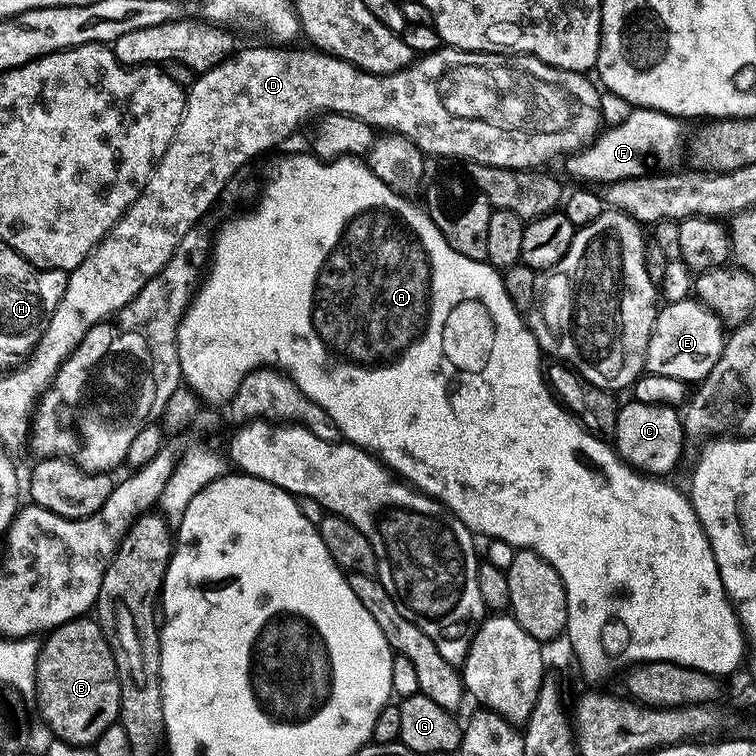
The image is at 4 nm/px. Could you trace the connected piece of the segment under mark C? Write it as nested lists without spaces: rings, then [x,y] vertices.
[[[635,398],[629,404],[618,407],[618,426],[614,437],[617,456],[636,471],[651,474],[657,478],[667,477],[667,472],[676,468],[684,452],[686,425],[681,413],[670,404],[651,404]]]

